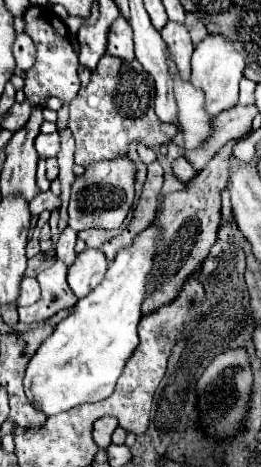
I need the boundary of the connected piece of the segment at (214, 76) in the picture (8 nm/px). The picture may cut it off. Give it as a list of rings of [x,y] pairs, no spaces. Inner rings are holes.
[[[208,35],[192,55],[192,79],[190,83],[204,91],[206,95],[206,111],[210,117],[234,107],[238,103],[238,83],[244,71],[244,57],[238,55],[234,45],[222,35]]]

